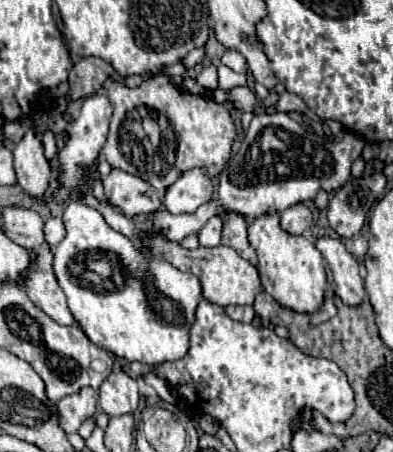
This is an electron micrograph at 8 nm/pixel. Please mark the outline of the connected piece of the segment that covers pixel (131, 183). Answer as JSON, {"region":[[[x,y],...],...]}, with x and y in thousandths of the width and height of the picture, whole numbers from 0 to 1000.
{"region":[[[285,374],[280,387],[260,396],[260,409],[275,449],[300,458],[321,480],[346,480],[356,471],[382,476],[412,458],[392,414],[321,378]]]}

